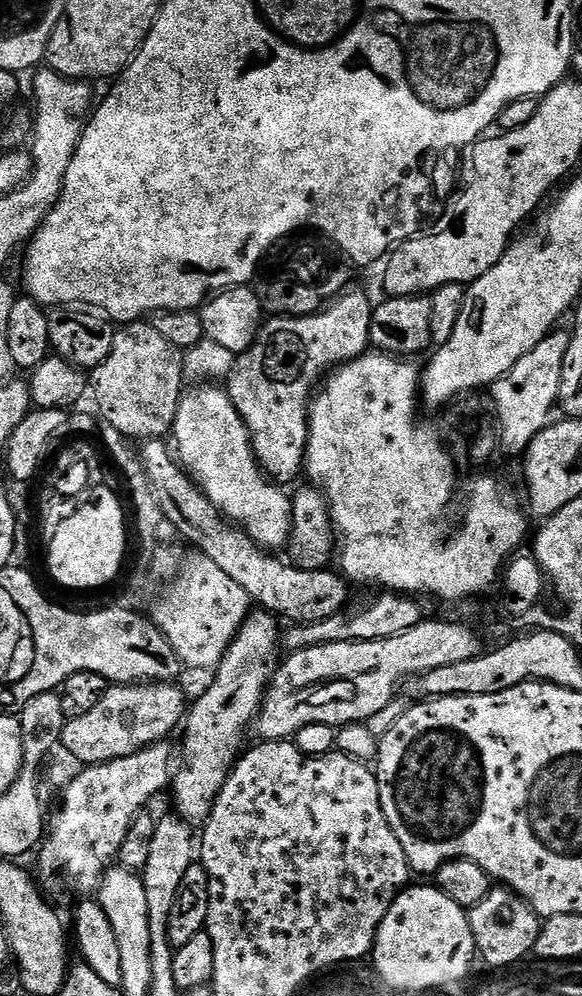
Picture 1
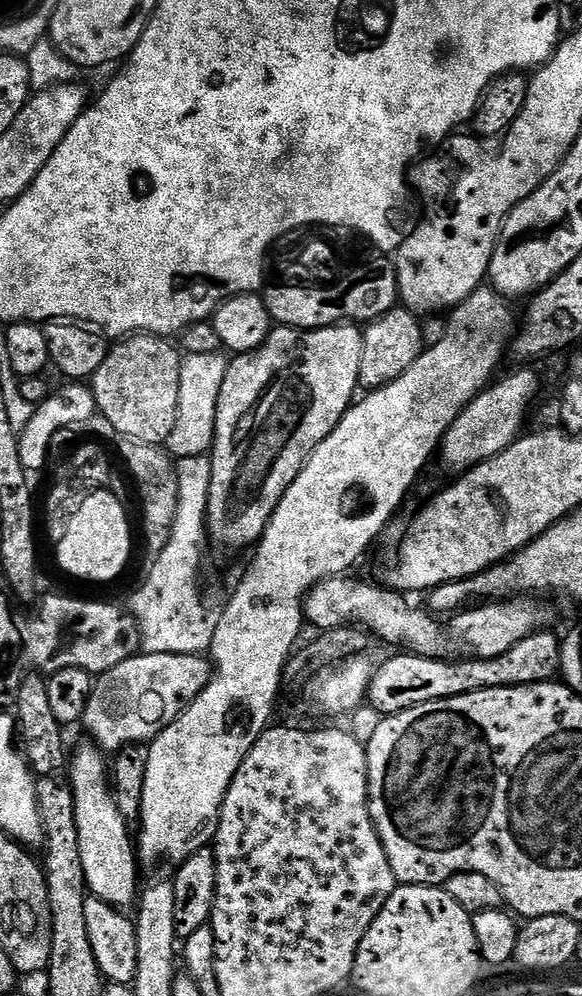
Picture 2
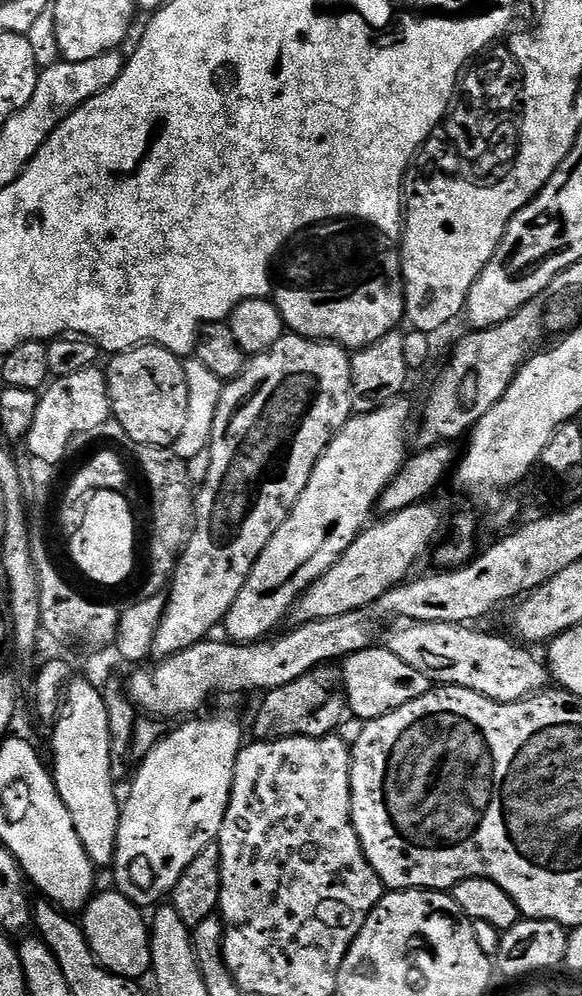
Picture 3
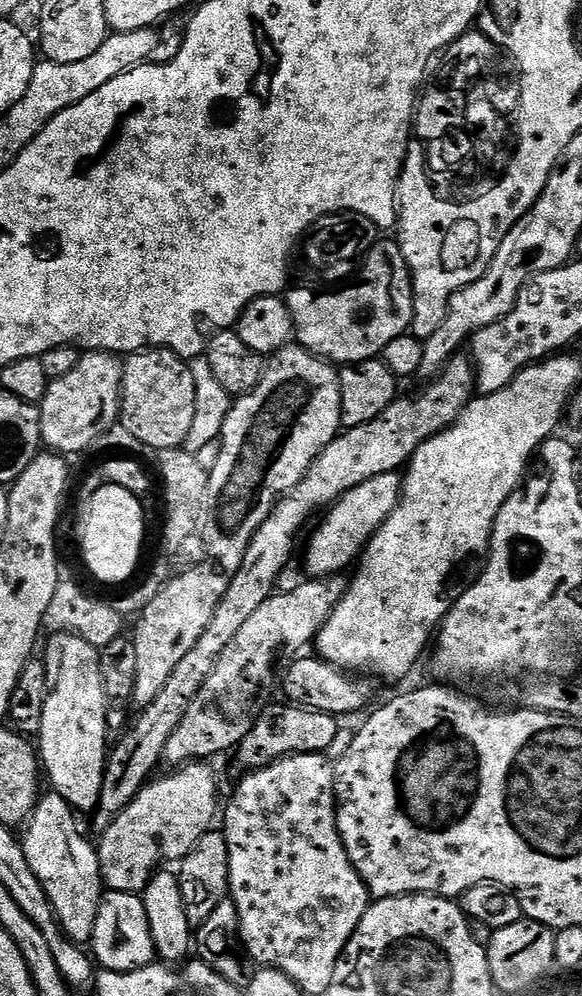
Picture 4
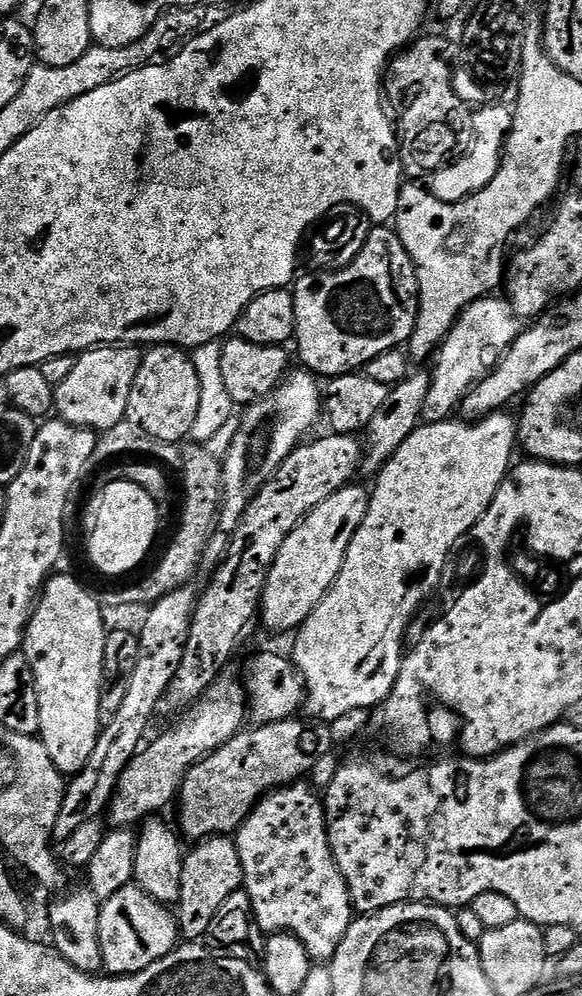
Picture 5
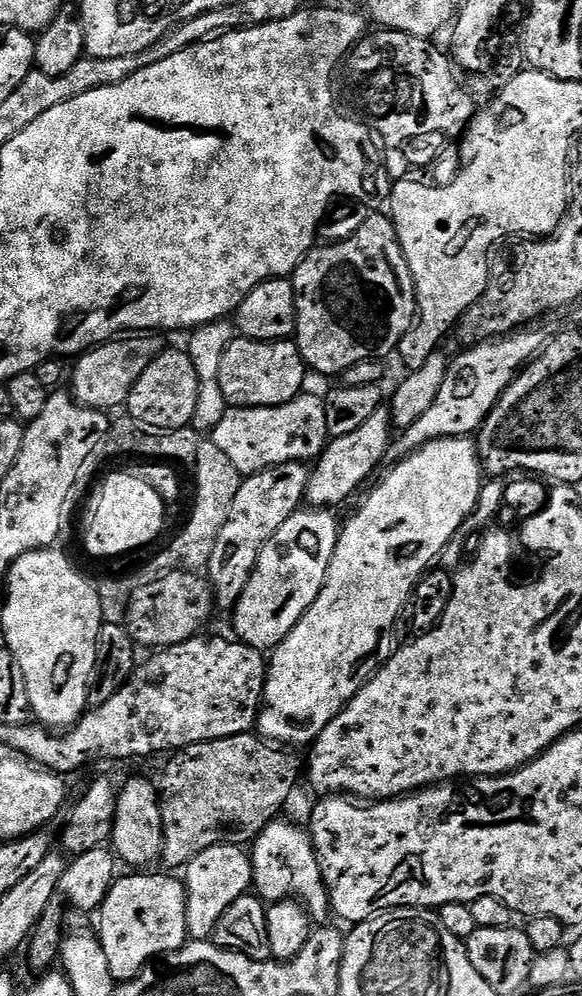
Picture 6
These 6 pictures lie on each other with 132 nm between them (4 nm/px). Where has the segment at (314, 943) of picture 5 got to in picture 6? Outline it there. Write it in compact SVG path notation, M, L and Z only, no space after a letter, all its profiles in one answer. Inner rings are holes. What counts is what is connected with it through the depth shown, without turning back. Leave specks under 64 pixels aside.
M277 818L266 825L250 844L252 882L261 900L298 900L316 922L329 919L328 891L318 866L312 837L301 825L287 818Z

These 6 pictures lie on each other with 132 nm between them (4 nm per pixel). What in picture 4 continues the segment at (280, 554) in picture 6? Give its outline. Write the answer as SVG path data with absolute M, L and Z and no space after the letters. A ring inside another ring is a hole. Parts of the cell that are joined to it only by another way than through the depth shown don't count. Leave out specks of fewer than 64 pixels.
M400 472L378 474L378 478L370 478L370 482L362 482L362 486L354 486L354 490L350 490L331 505L326 512L328 517L317 526L316 533L304 552L304 564L308 567L307 575L312 578L327 578L343 573L343 568L351 569L357 557L368 547L372 535L399 506L401 487Z

